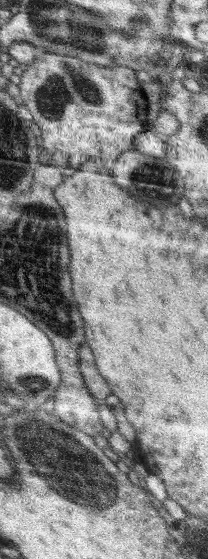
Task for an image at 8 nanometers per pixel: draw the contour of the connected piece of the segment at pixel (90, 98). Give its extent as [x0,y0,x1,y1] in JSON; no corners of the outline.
[18,52,149,169]

